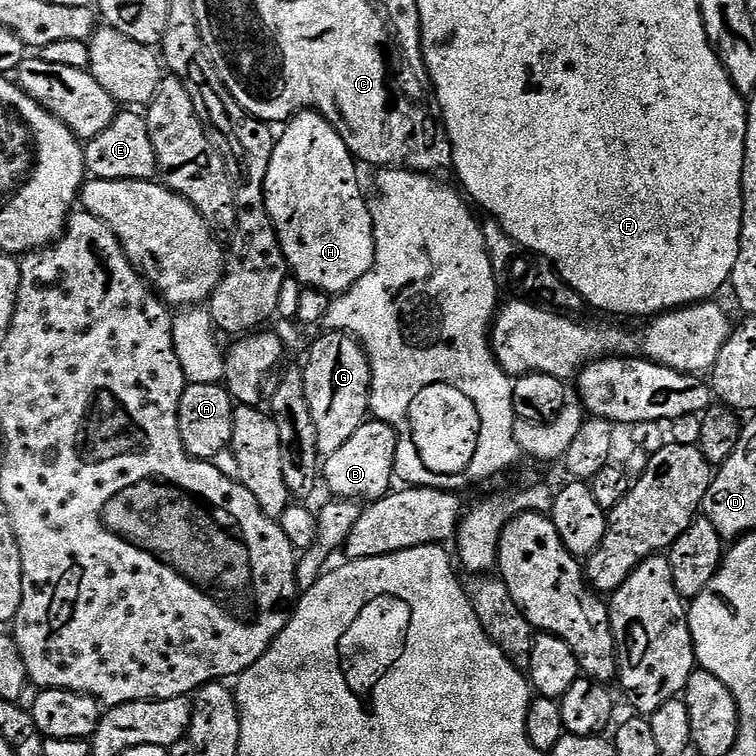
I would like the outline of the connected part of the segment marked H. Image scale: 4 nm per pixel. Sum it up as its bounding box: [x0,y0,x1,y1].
[264,110,376,298]

